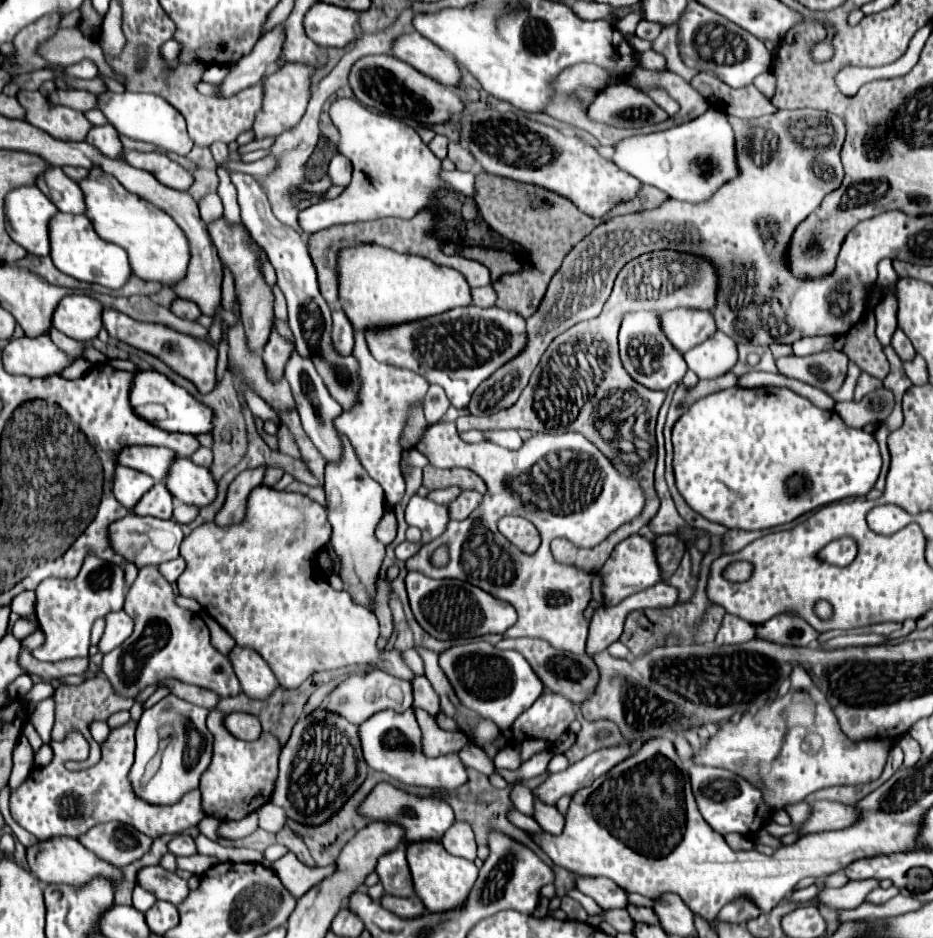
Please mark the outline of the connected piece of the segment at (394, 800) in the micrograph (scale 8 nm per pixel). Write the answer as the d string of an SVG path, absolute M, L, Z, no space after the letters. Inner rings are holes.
M378 783L370 795L358 805L358 815L368 817L372 821L394 823L404 829L404 843L406 841L422 841L422 839L440 839L448 827L454 823L454 811L444 799L436 797L416 797L408 791L402 791L390 783Z

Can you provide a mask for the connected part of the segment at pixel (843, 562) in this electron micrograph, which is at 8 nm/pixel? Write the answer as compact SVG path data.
M842 537L842 539L836 539L832 543L828 543L820 553L818 557L830 565L838 565L838 567L846 567L854 561L856 557L856 543L850 539L850 537Z

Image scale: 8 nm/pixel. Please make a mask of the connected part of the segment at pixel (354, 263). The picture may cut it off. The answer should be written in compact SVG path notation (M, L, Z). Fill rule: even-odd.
M358 245L358 247L348 247L338 251L338 299L350 323L358 327L360 331L370 327L384 327L384 325L414 321L414 319L438 315L440 311L448 311L448 309L472 303L470 285L466 283L466 279L462 279L458 271L436 265L426 257L396 253L382 245Z

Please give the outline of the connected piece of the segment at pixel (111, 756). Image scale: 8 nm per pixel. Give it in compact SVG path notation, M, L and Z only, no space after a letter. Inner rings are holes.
M128 721L112 729L108 739L100 745L100 763L84 771L68 771L64 767L64 761L68 761L68 753L88 755L88 743L80 733L70 733L62 743L52 741L50 747L54 751L54 759L46 767L32 767L22 785L10 793L12 819L28 833L32 833L38 841L46 841L56 835L76 839L102 821L122 821L124 825L130 825L148 837L160 837L166 833L176 835L188 827L194 827L204 817L198 789L188 791L174 805L150 805L134 793L128 781L128 773L134 763L135 731L136 721Z

